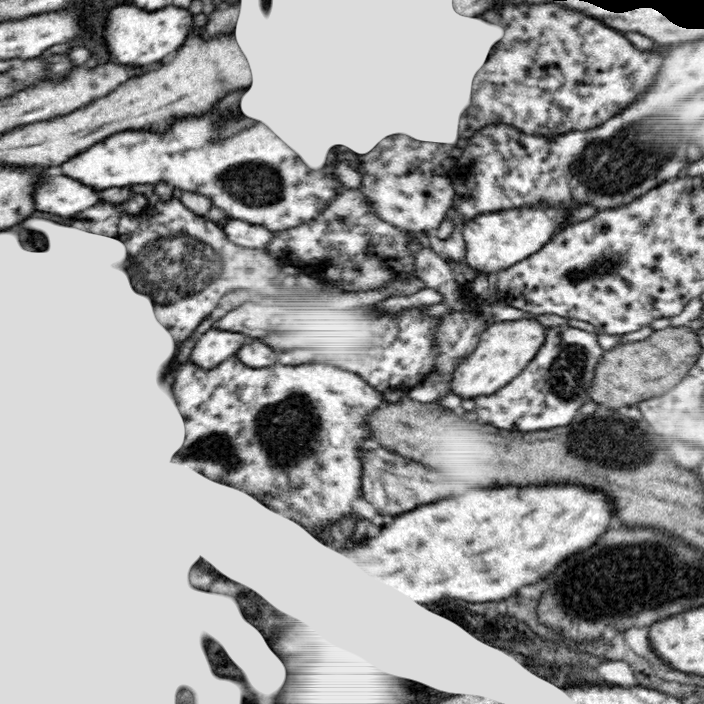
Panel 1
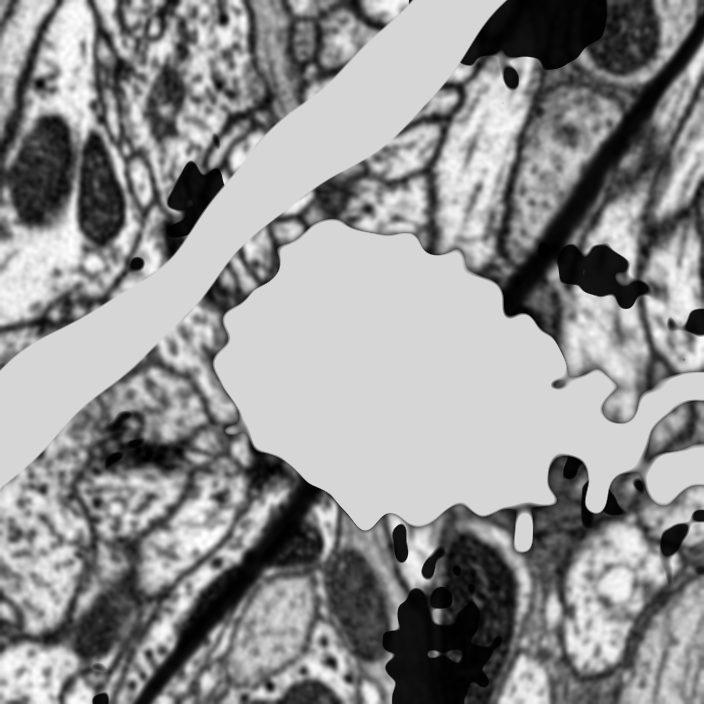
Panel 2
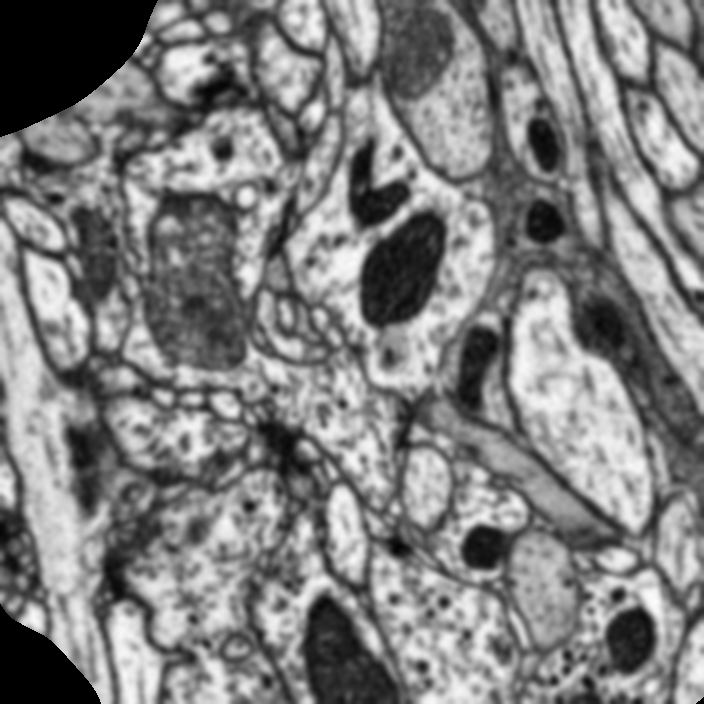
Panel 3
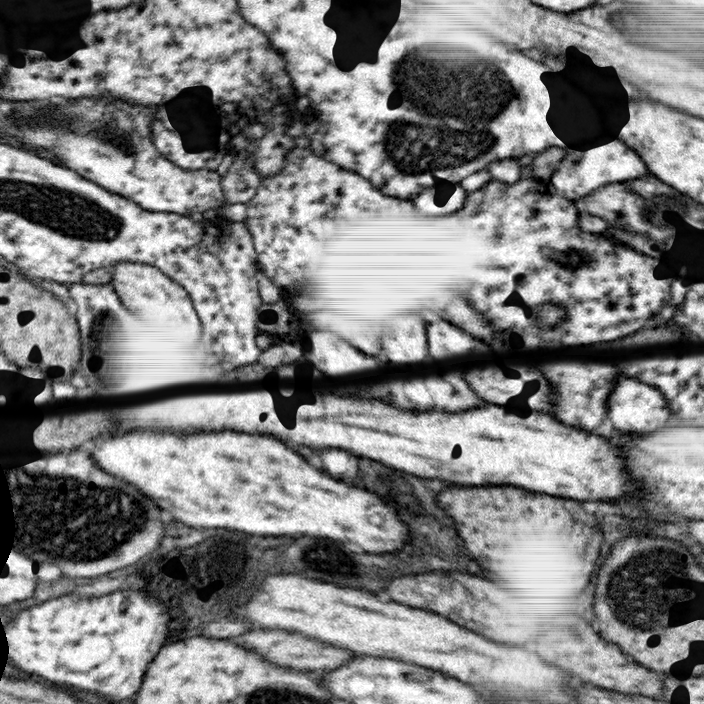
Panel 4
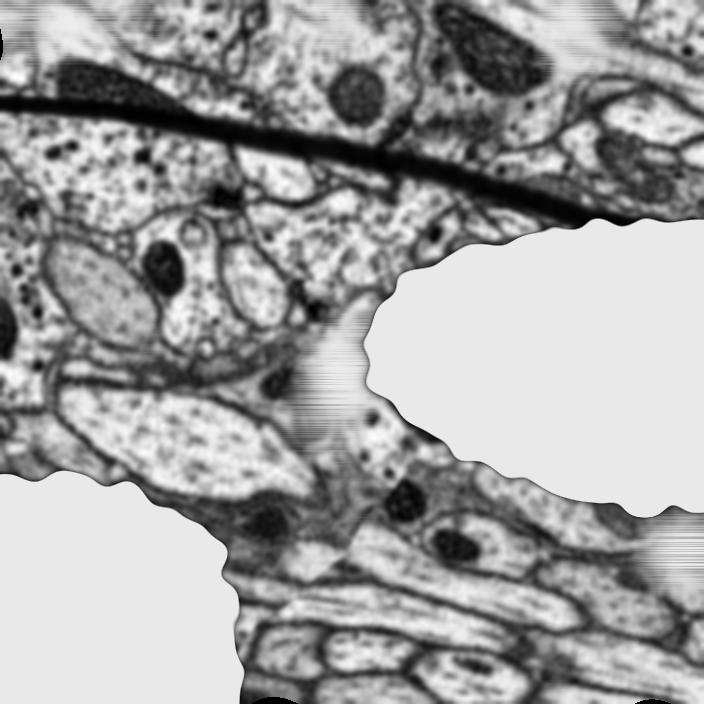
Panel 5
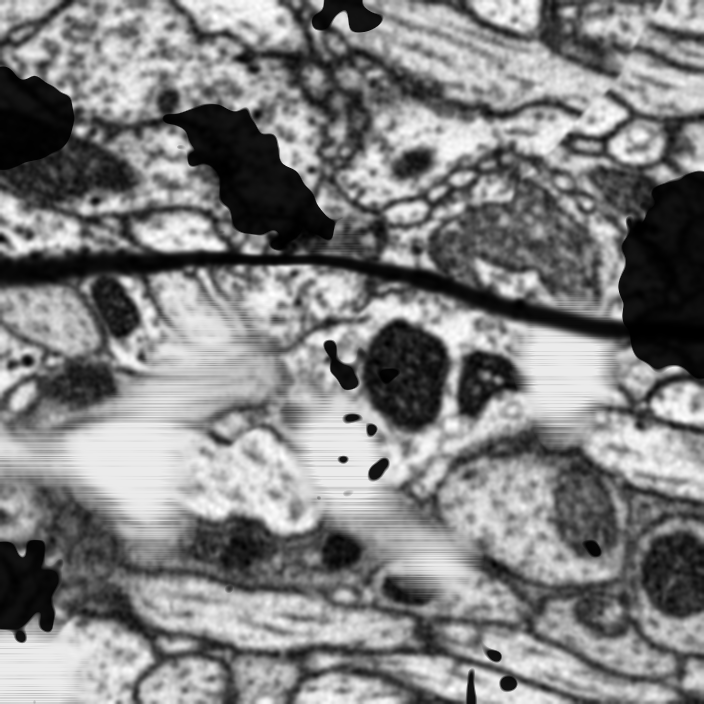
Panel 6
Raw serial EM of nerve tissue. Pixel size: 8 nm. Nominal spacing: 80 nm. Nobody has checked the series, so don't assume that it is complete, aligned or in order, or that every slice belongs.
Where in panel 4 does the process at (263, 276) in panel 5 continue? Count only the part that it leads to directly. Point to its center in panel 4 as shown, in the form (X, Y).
(167, 308)

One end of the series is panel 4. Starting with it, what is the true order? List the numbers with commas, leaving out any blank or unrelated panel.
4, 2, 1, 6, 3, 5

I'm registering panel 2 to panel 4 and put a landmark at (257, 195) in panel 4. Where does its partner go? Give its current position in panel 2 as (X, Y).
(224, 418)

